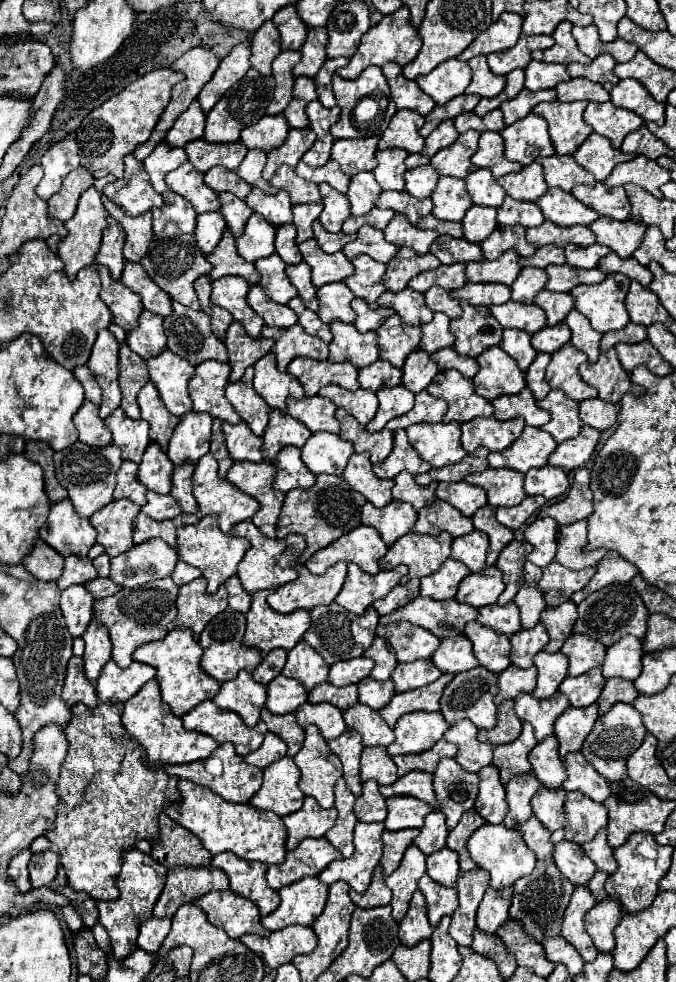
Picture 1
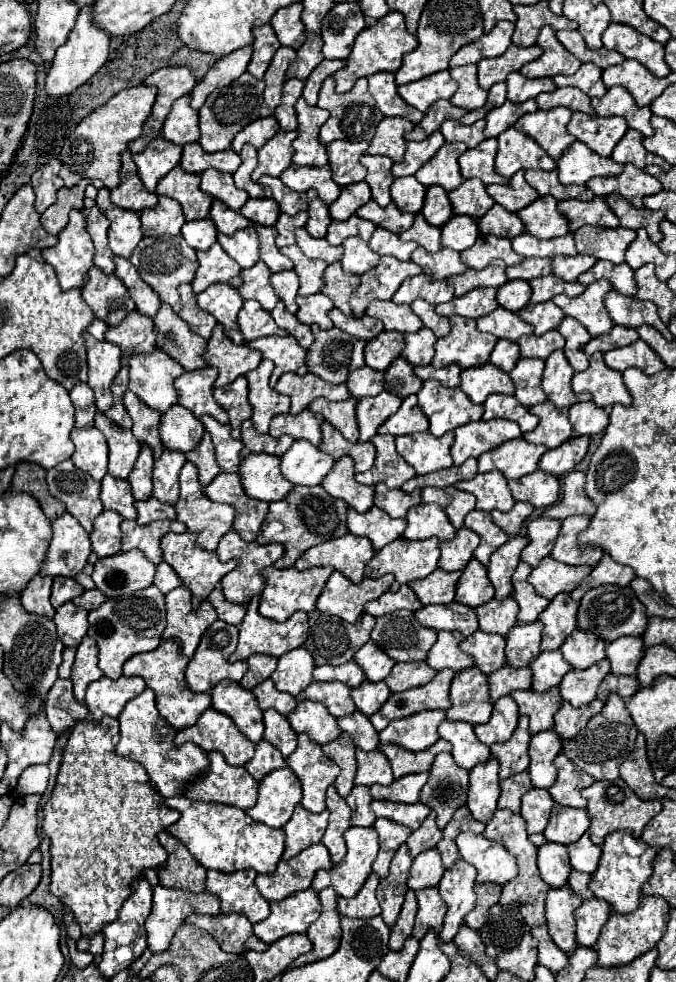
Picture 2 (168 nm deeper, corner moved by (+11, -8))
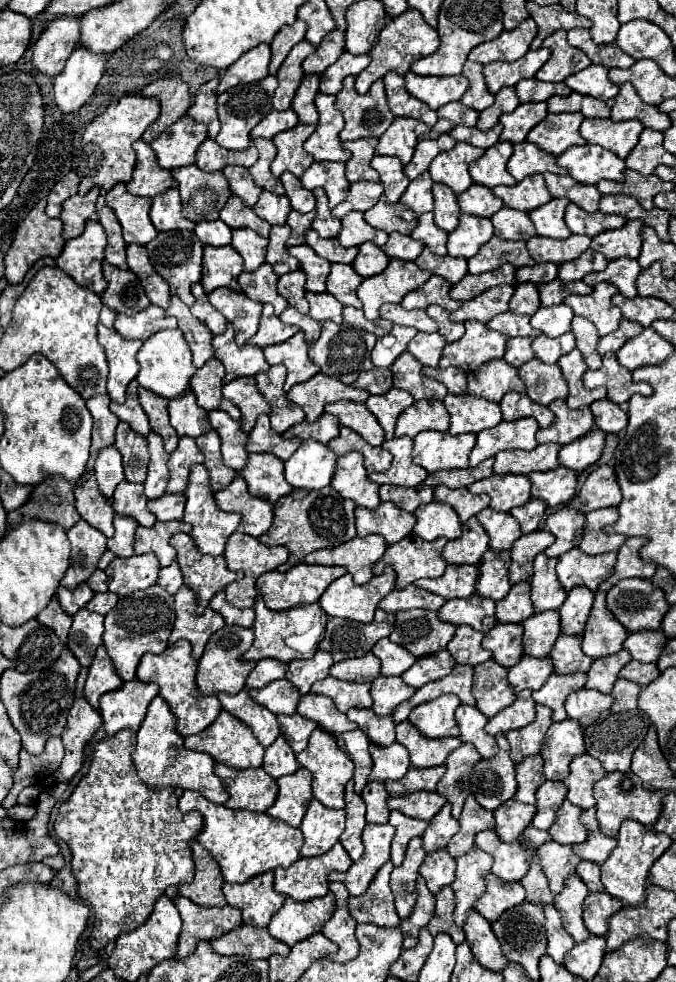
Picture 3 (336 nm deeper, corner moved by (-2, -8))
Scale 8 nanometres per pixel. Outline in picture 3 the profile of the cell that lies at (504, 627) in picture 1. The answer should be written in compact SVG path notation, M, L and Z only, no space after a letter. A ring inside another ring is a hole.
M518 582L510 588L508 596L496 602L496 618L504 624L520 624L534 614L530 600L530 582Z

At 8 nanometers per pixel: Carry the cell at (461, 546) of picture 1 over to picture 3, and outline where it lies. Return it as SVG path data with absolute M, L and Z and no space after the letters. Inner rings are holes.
M474 516L466 520L466 524L462 524L462 536L450 540L444 546L442 558L448 564L480 564L480 558L486 550L488 550L488 534Z

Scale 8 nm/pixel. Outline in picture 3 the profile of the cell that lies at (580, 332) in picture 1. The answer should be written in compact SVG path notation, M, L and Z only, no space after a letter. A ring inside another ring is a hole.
M574 316L572 320L572 334L576 336L576 348L582 352L586 364L590 370L598 370L602 364L600 354L596 352L598 346L598 330L594 328L594 324L582 316Z

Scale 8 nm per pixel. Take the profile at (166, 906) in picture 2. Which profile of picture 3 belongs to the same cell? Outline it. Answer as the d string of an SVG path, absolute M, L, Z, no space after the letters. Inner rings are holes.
M182 896L176 898L174 904L182 916L182 932L176 952L178 960L190 956L200 940L220 938L222 934L228 934L230 930L236 930L236 926L242 924L240 910L232 906L204 908L204 906L196 906L194 902Z

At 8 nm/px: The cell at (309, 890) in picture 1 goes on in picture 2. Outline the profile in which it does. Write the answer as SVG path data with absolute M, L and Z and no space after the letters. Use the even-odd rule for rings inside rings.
M313 888L305 892L295 892L285 900L271 902L271 914L267 920L253 924L255 936L267 944L279 940L287 934L307 932L309 924L317 920L321 912L321 902Z

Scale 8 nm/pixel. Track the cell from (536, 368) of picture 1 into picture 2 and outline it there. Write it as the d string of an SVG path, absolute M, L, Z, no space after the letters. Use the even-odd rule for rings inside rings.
M521 358L517 366L509 372L517 392L515 398L519 404L531 408L535 404L541 404L547 400L545 392L541 390L541 372L543 372L545 362L537 358Z

